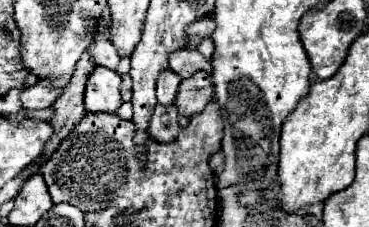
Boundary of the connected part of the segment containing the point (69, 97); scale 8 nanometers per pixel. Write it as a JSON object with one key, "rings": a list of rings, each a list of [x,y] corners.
{"rings":[[[86,51],[80,57],[80,61],[76,63],[76,71],[74,71],[72,81],[68,83],[68,87],[62,91],[62,95],[54,103],[54,117],[48,119],[48,123],[54,127],[54,133],[46,141],[46,147],[44,147],[42,155],[36,161],[32,161],[32,165],[28,165],[28,169],[24,169],[24,173],[22,173],[24,179],[38,173],[38,167],[48,161],[48,157],[56,151],[60,141],[74,129],[74,125],[80,121],[80,117],[84,117],[84,87],[86,87],[88,73],[94,67],[96,65],[90,63],[88,51]]]}

